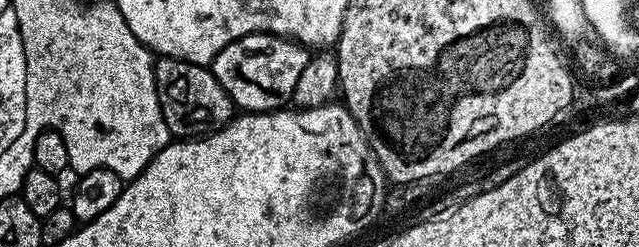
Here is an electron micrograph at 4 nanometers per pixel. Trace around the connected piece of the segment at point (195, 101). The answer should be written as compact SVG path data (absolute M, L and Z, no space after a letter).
M159 57L154 64L156 96L160 100L160 112L171 135L178 140L204 138L222 130L235 117L234 101L220 88L220 80L206 66L191 62L179 62L176 58Z

